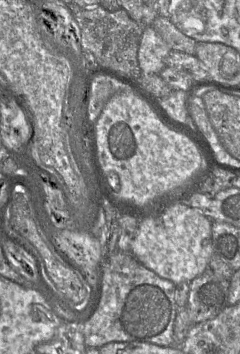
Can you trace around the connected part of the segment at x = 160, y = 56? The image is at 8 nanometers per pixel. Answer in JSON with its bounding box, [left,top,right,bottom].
[138,26,171,74]

